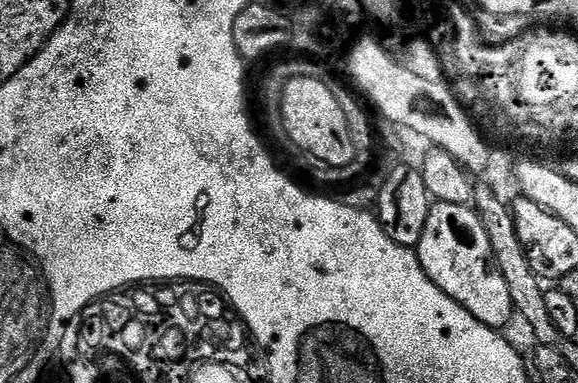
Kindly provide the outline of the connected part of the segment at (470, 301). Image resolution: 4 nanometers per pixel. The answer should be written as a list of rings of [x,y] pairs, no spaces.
[[[435,202],[428,213],[428,225],[424,225],[424,237],[420,237],[416,254],[426,276],[444,294],[468,309],[476,321],[495,329],[509,325],[516,312],[512,295],[494,259],[488,232],[473,206]]]

